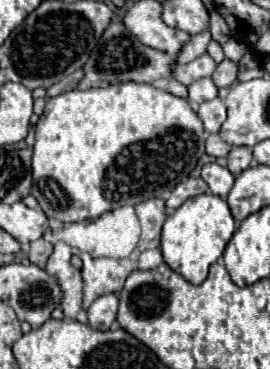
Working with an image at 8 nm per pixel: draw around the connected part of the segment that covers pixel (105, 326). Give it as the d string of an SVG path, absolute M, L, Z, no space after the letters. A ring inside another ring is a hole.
M115 294L111 296L101 296L99 300L95 300L95 304L91 304L91 308L87 310L89 314L89 326L93 330L109 330L111 324L115 322L117 316L117 308L119 308L119 298Z

